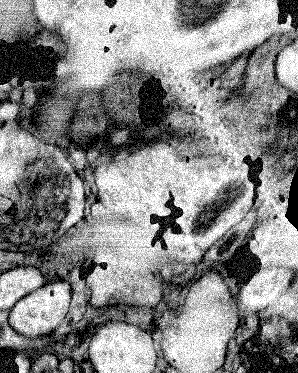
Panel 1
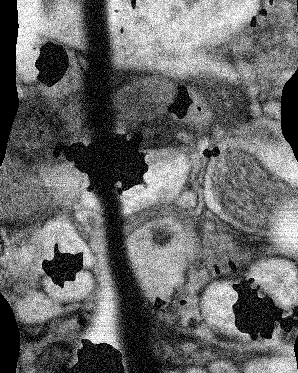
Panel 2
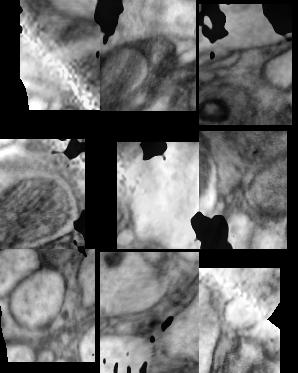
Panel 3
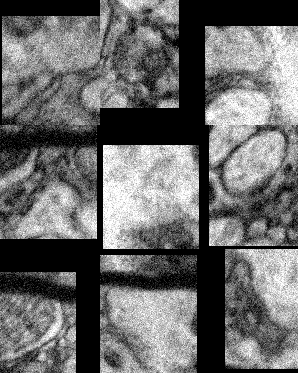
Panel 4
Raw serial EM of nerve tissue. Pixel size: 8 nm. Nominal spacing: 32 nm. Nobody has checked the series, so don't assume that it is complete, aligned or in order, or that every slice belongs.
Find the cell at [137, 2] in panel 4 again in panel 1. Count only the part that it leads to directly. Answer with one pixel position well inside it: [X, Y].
[265, 288]

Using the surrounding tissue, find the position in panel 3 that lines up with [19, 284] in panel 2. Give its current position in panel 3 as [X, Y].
[263, 285]

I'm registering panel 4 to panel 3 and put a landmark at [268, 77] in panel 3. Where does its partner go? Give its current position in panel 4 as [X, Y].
[82, 104]

